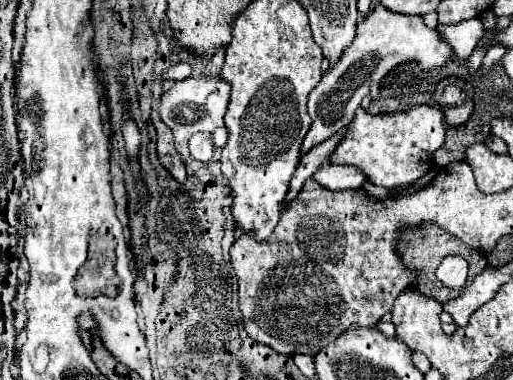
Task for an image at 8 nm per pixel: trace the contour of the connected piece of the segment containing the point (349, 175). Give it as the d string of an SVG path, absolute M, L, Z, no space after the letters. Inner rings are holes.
M322 165L314 179L326 189L358 189L366 181L366 175L354 165Z

